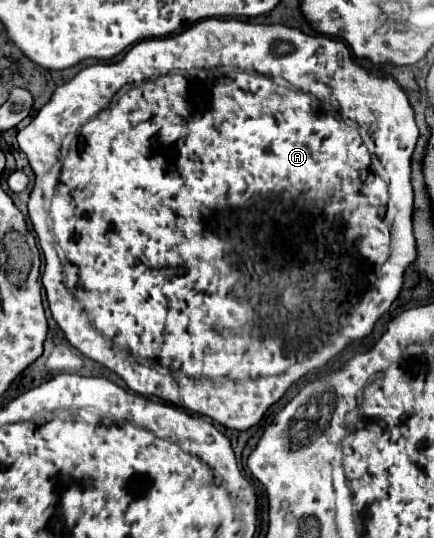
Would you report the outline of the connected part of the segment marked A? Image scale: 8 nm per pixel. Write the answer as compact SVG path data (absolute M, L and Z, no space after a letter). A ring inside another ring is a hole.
M214 18L214 20L202 20L202 22L194 24L190 30L186 30L186 32L182 32L182 34L176 34L176 36L154 38L154 40L142 40L142 42L138 42L138 44L136 44L120 62L88 66L88 68L84 68L80 74L76 74L70 82L66 82L66 84L62 84L60 88L56 88L56 92L52 94L50 102L32 118L32 122L30 122L24 130L18 132L18 144L20 144L20 148L24 150L24 154L28 156L28 162L30 162L30 166L32 166L34 174L36 174L36 186L34 186L34 190L32 190L32 194L30 194L27 207L29 219L32 220L33 229L39 240L39 246L44 249L46 266L42 276L42 284L44 284L44 288L46 288L50 312L52 312L54 320L58 322L58 326L64 330L68 342L70 342L76 350L80 350L84 356L88 356L88 358L92 358L92 360L104 364L104 366L110 368L112 372L116 372L116 374L118 374L118 376L120 376L136 394L148 396L148 398L160 398L160 400L164 400L164 402L168 402L168 404L174 404L174 406L180 406L180 408L184 408L184 410L190 410L190 412L208 416L208 418L212 418L214 422L218 422L218 424L222 424L222 426L226 426L226 428L248 430L250 426L258 424L260 418L264 416L264 412L284 396L284 392L290 388L290 384L292 384L294 380L302 378L302 376L308 374L310 370L324 368L324 366L328 364L328 360L332 360L338 352L342 352L342 350L346 348L346 344L350 344L352 340L364 338L364 336L374 328L376 320L378 320L378 318L390 308L390 304L396 300L396 296L398 296L398 292L400 292L400 288L402 288L404 270L406 270L406 268L414 262L414 258L416 258L416 240L414 240L412 220L414 211L414 194L411 184L412 161L410 160L412 159L414 146L416 146L416 140L418 140L418 126L416 126L416 122L414 122L414 110L412 110L412 106L410 106L410 102L408 102L408 98L406 98L406 92L400 88L400 84L398 84L392 76L378 76L378 74L366 72L362 66L356 64L356 60L352 58L352 54L350 54L350 50L346 48L346 44L340 42L340 40L336 40L336 38L318 36L318 34L304 34L304 32L300 32L300 30L296 30L296 28L288 28L288 26L280 26L280 24L268 26L268 24L250 24L250 22L242 22L242 20L222 20L222 18L216 20L216 18ZM333 109L338 111L338 114L332 112ZM78 126L84 128L84 156L64 156L64 160L62 160L62 172L60 172L62 176L58 178L58 184L56 184L56 190L54 190L54 198L52 198L52 206L46 208L44 198L42 198L42 176L48 174L48 172L52 170L52 166L60 160L60 146L62 146L64 136L66 136L68 132L74 132ZM372 158L377 159L378 162L380 161L382 166L384 166L384 169L370 169L377 168L377 166L373 166L375 163L372 161ZM398 244L406 244L406 250L398 250ZM346 250L358 250L358 256L366 258L372 266L382 266L382 262L388 258L388 260L384 262L384 266L382 266L382 276L375 282L377 289L368 289L370 286L360 286L360 288L356 288L356 274L354 274L354 266L352 266L352 264L354 264L354 258L352 258L352 260L348 258L348 264L346 264ZM236 272L238 272L238 304L236 304ZM284 272L286 272L286 308L284 308ZM252 278L254 278L254 318L252 318Z

